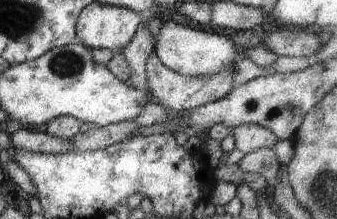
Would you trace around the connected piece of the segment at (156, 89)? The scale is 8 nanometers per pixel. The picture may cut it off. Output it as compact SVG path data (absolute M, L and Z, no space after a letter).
M153 52L147 58L145 66L147 74L146 88L148 88L151 98L155 103L164 105L172 110L177 110L178 112L186 112L190 109L213 103L214 100L220 101L221 98L224 98L236 86L234 84L234 75L237 73L235 68L236 63L220 73L191 77L170 70L170 67L167 67L161 61L161 58L158 58L158 55Z

